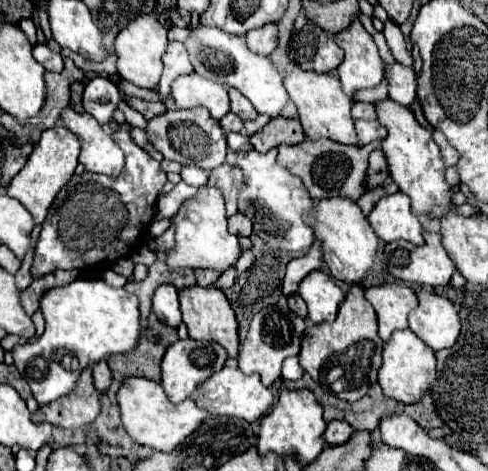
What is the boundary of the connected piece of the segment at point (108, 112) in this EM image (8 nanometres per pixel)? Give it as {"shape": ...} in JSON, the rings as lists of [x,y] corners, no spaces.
{"shape":[[[103,76],[93,78],[83,92],[83,108],[89,112],[99,124],[111,124],[117,104],[121,102],[119,88]]]}

